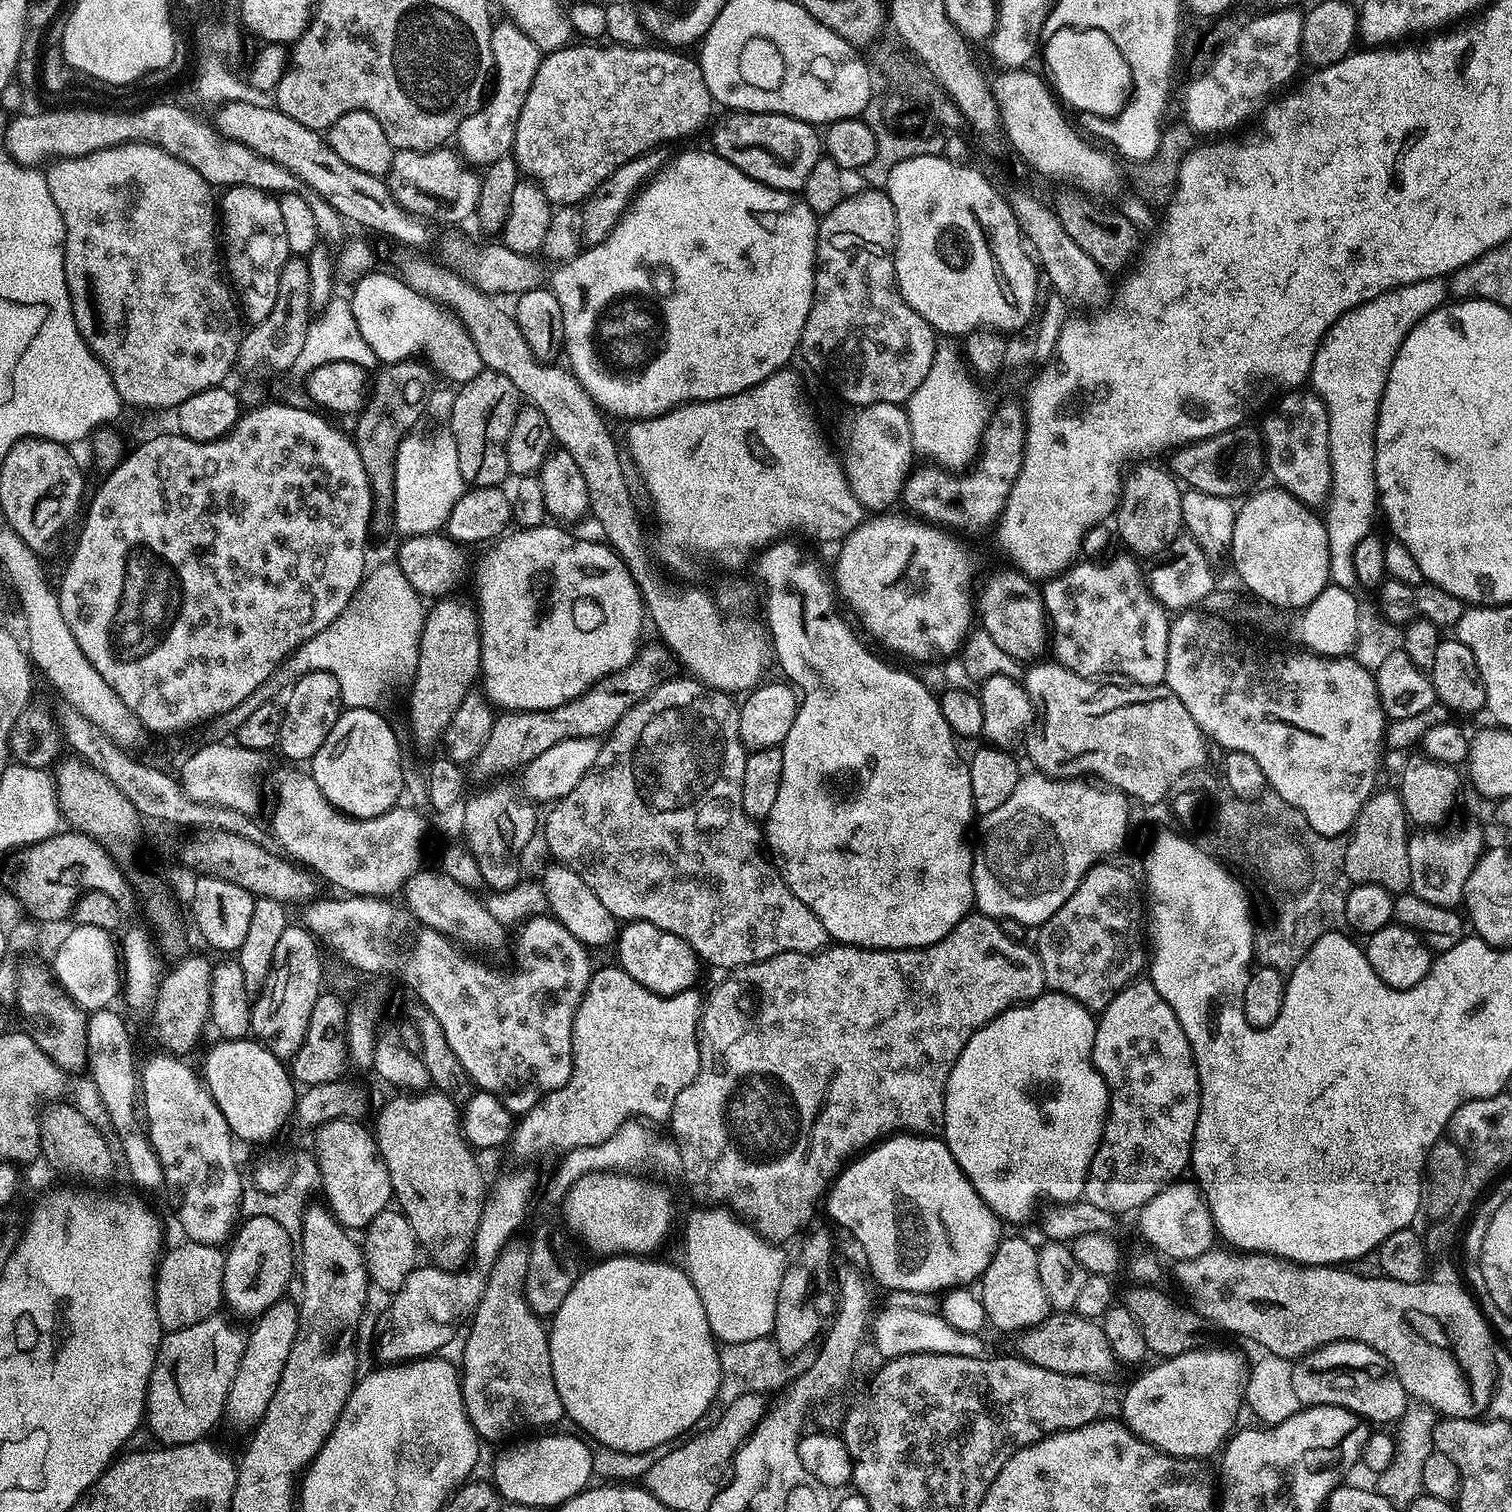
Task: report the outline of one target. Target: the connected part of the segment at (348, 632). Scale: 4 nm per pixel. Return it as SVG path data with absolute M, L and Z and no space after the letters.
M398 566L391 567L382 569L380 576L369 575L348 604L347 610L333 624L314 634L314 638L302 642L302 646L294 649L274 670L274 674L270 674L270 678L266 678L258 690L242 698L234 710L215 717L210 724L216 735L213 737L231 737L242 726L242 722L250 718L250 714L256 713L262 705L283 697L288 689L306 678L306 674L334 674L334 678L338 678L340 699L345 709L375 709L376 703L387 694L388 688L398 678L408 680L415 676L426 604L414 586L406 582L402 570Z

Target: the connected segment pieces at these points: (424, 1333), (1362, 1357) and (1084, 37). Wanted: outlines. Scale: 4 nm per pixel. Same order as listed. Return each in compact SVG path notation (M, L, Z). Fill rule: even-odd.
M488 1212L488 1216L482 1216L478 1222L472 1243L476 1268L468 1266L463 1270L453 1270L435 1266L416 1267L389 1299L392 1301L389 1302L384 1317L379 1317L374 1339L374 1355L381 1360L379 1363L384 1366L399 1366L413 1360L435 1357L461 1331L462 1325L471 1321L484 1293L488 1272L501 1252L509 1247L511 1240L508 1239L517 1235L517 1232L516 1216L500 1216L500 1220L492 1220L492 1212Z
M1339 1340L1301 1356L1292 1366L1292 1385L1302 1406L1338 1406L1376 1426L1391 1425L1409 1411L1408 1392L1386 1358L1378 1350L1353 1340Z
M1093 28L1058 30L1045 39L1042 56L1044 52L1044 62L1050 72L1048 76L1053 91L1069 109L1072 107L1082 114L1108 118L1108 108L1102 106L1108 106L1108 98L1102 100L1102 70L1098 72L1098 54L1102 54L1102 50L1108 54L1108 42L1112 42L1108 34Z

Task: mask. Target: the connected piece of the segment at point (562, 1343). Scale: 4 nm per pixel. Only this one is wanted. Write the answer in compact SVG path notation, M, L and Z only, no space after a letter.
M621 1254L601 1259L599 1261L601 1264L596 1264L593 1268L585 1267L580 1277L574 1282L570 1294L566 1294L562 1306L558 1306L556 1315L550 1320L548 1334L550 1362L554 1370L554 1382L558 1386L558 1398L562 1398L565 1417L569 1421L572 1419L581 1428L579 1431L585 1437L593 1436L596 1444L604 1444L607 1448L623 1452L649 1452L679 1441L681 1437L691 1433L697 1427L695 1424L707 1414L708 1407L720 1396L718 1341L710 1330L710 1322L706 1318L702 1298L698 1298L698 1290L694 1290L694 1282L688 1277L683 1267L675 1268L664 1260L652 1259L656 1258L645 1258L640 1254Z

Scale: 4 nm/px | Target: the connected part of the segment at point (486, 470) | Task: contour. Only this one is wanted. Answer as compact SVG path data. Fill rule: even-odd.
M482 371L478 374L478 378L470 378L470 382L459 385L455 389L456 397L452 400L452 425L450 431L454 442L458 446L458 470L462 472L462 478L468 488L498 488L503 485L504 479L510 475L508 471L508 463L506 462L506 442L510 438L510 426L514 426L514 418L518 414L518 410L522 406L522 397L519 390L514 386L514 382L510 382L510 378L506 378L506 374L498 374L497 372Z

